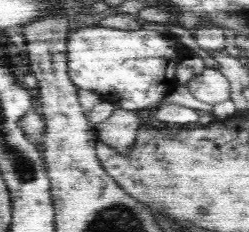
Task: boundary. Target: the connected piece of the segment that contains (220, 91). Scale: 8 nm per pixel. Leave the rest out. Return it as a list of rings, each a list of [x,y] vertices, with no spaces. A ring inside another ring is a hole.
[[[207,66],[192,77],[186,86],[195,98],[208,103],[210,107],[230,99],[230,81],[217,68]]]

